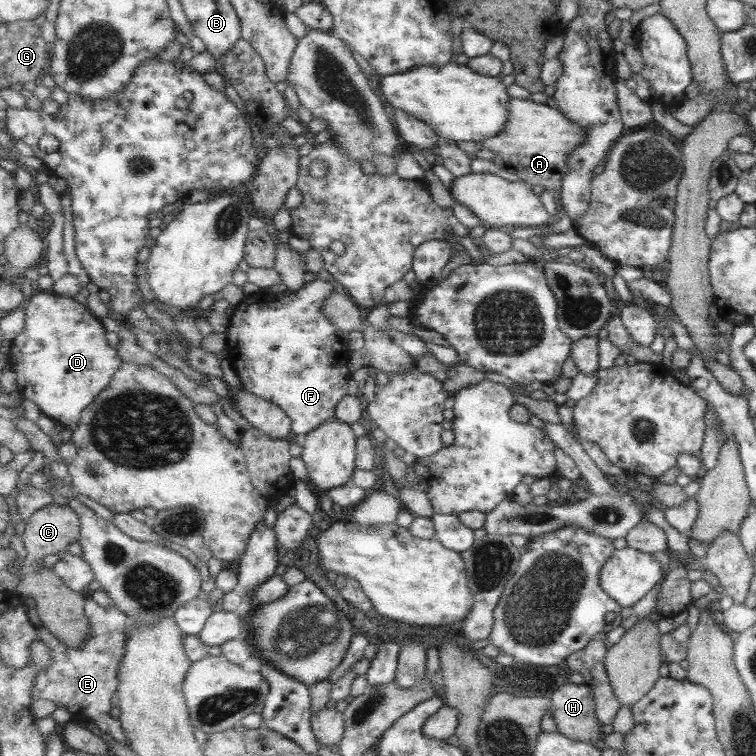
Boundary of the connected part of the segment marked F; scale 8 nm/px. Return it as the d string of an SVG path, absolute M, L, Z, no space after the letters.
M316 276L297 292L285 290L282 293L253 293L244 297L233 307L232 325L226 332L228 336L227 357L243 387L273 404L280 406L292 421L292 434L304 437L309 432L321 428L327 420L336 417L337 405L349 395L349 380L352 370L352 352L347 340L336 325L324 313L324 302L332 295L333 284Z

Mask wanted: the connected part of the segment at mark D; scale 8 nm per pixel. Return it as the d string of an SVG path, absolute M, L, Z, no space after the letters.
M40 292L36 293L30 299L30 302L26 306L26 325L23 329L23 332L13 340L12 343L8 344L8 353L10 358L9 369L16 372L18 375L18 393L24 396L24 399L33 401L40 409L41 413L49 417L55 423L65 426L68 429L71 429L71 424L74 426L75 422L80 423L81 416L84 415L85 409L91 405L104 391L109 387L109 384L112 383L112 379L116 375L116 372L121 369L123 365L123 360L121 356L117 354L117 350L112 348L112 345L109 344L107 331L105 326L101 321L89 310L87 304L81 304L73 297L61 296L56 292Z

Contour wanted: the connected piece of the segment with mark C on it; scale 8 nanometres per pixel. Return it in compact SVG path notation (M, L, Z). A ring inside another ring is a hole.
M49 504L38 511L35 511L26 523L25 531L22 535L27 556L22 562L23 572L31 573L38 566L38 563L49 556L49 554L59 554L68 550L69 545L80 540L81 536L81 519L68 505Z

